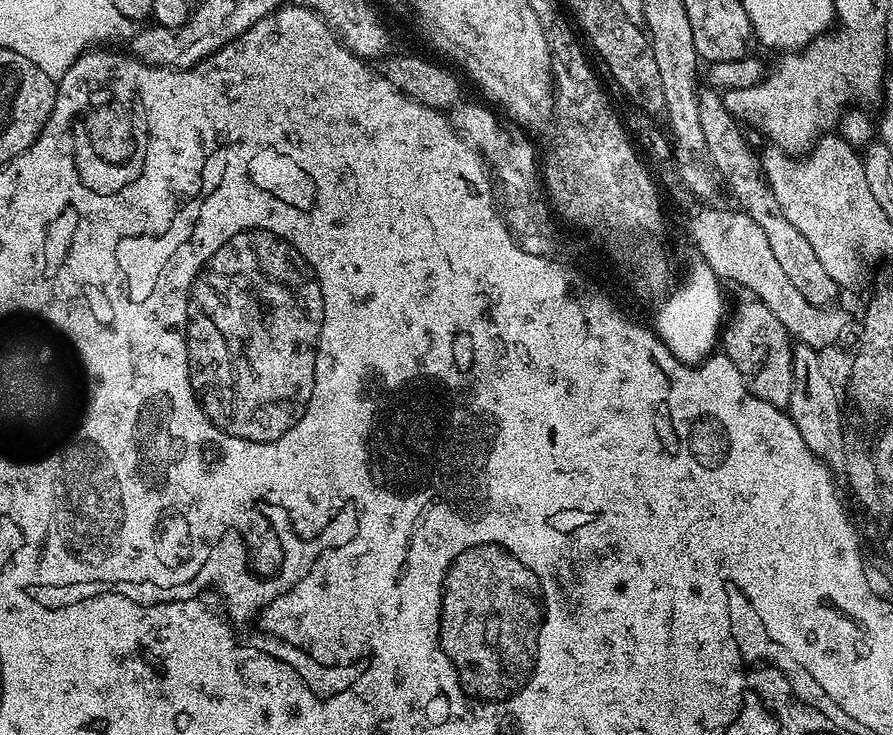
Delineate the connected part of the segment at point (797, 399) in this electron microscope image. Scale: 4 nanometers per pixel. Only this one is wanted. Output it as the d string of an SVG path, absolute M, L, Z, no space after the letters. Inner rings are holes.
M797 343L793 347L791 396L786 411L802 440L810 447L810 452L832 471L840 472L848 461L848 441L842 426L842 410L836 388L819 356L819 351L808 344Z

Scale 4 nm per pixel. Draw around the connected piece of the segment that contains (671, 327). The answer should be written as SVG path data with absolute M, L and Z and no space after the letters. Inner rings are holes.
M691 241L678 242L672 248L672 258L677 264L686 264L686 272L682 283L675 286L665 295L666 299L656 314L654 331L660 341L678 360L693 366L708 358L720 333L726 318L724 300L720 284L721 279L713 269L712 263L702 254L699 247Z

